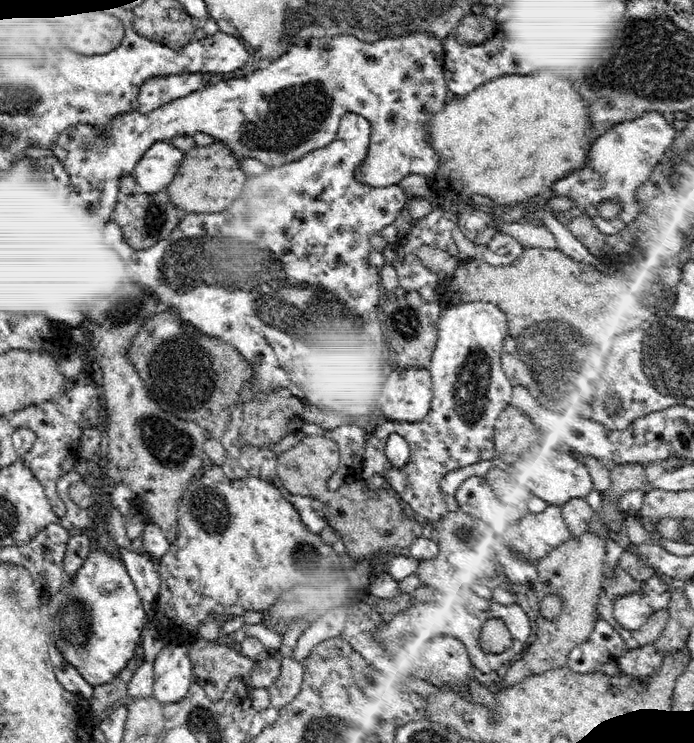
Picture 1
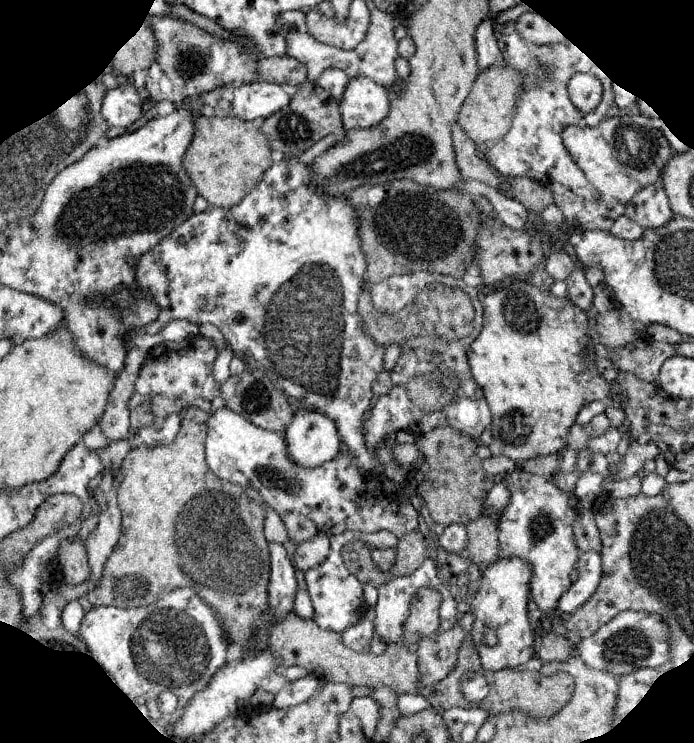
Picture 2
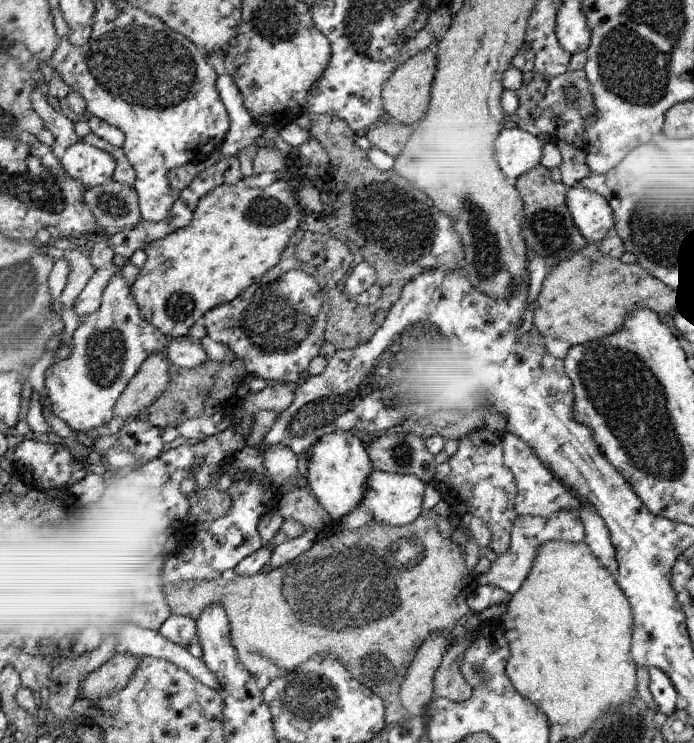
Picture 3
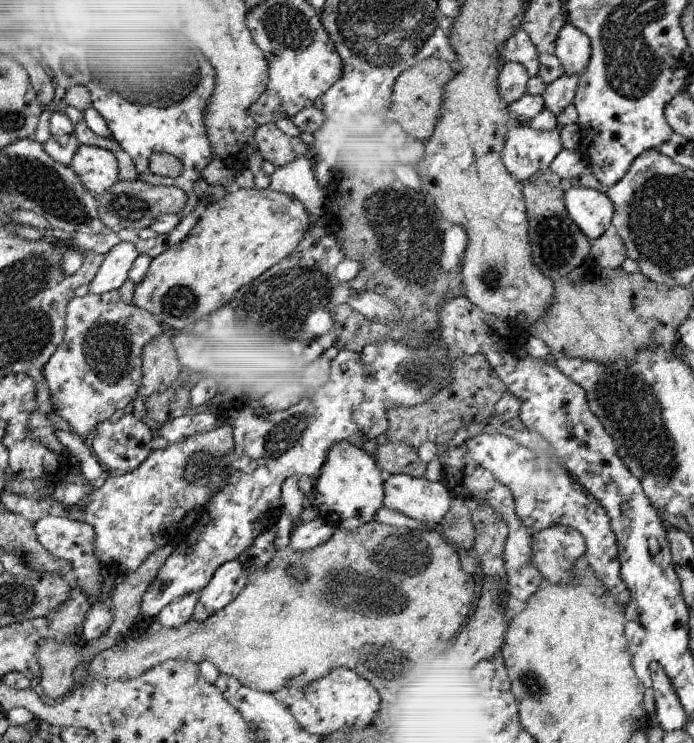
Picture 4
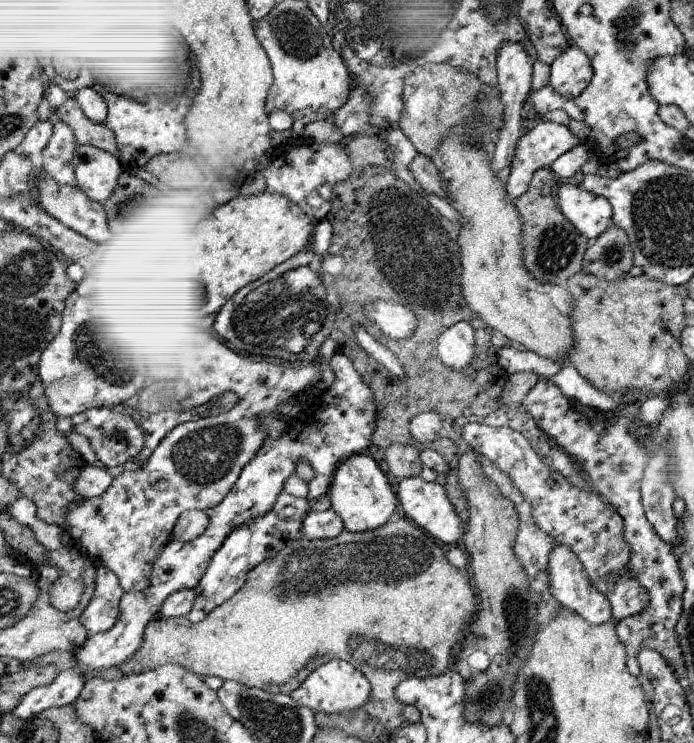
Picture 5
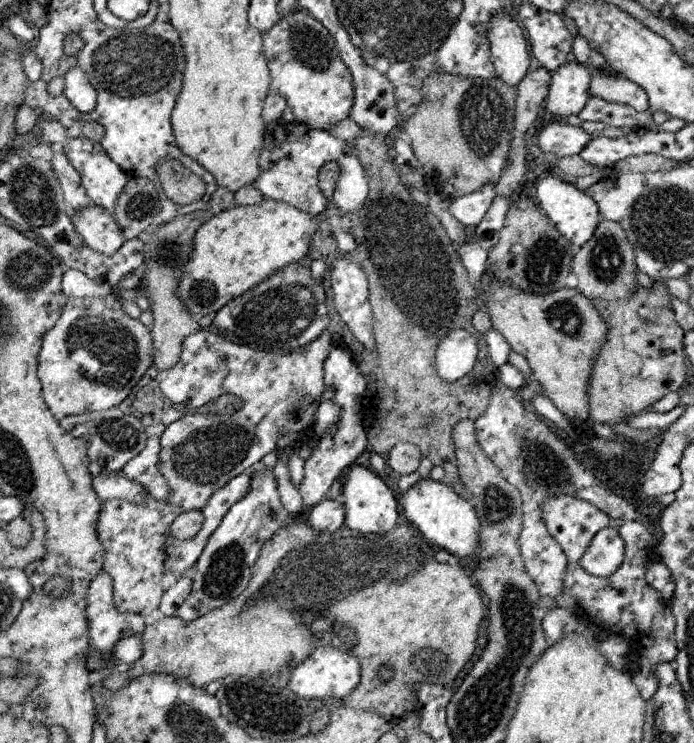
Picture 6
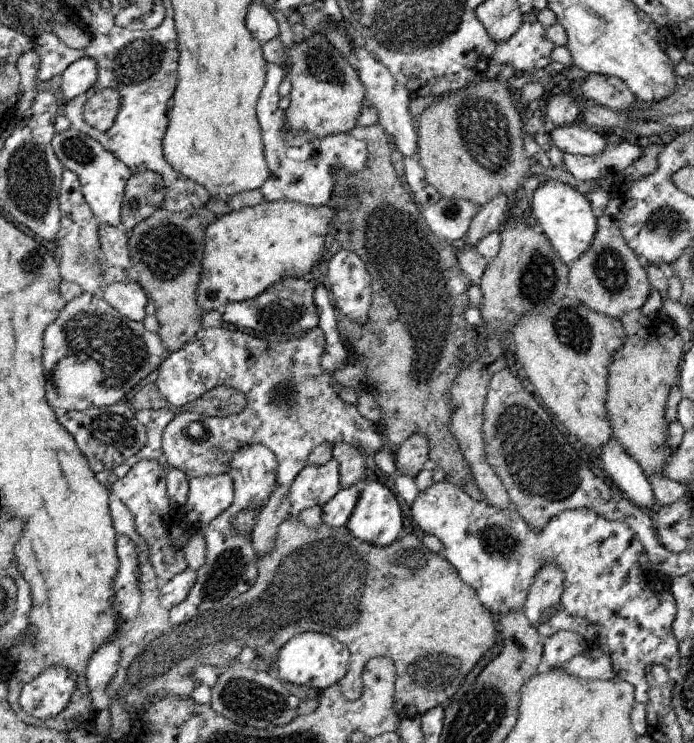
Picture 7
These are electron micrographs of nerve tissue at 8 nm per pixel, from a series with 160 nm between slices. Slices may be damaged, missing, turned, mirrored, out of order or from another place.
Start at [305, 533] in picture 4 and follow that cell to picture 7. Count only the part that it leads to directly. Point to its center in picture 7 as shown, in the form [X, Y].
[337, 511]

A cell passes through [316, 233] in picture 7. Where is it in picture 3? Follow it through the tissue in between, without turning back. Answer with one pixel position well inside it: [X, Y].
[234, 240]

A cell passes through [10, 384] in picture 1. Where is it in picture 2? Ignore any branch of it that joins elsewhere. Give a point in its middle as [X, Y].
[484, 116]

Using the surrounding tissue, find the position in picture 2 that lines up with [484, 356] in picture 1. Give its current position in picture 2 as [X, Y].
[253, 481]

